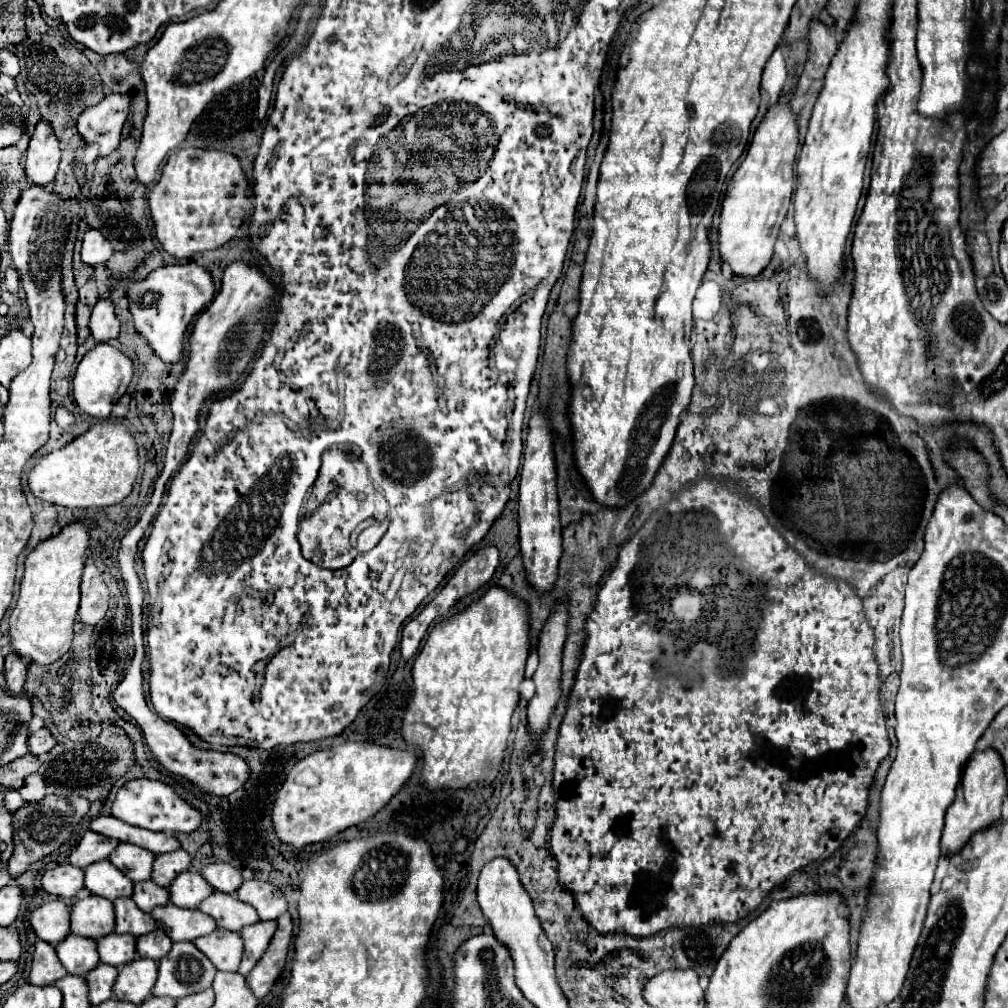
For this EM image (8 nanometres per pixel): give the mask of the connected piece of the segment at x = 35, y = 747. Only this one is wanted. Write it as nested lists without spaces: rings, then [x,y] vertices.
[[[42,727],[42,729],[34,731],[34,733],[28,737],[30,753],[32,753],[32,755],[36,755],[36,757],[38,757],[38,755],[48,753],[54,745],[56,745],[56,739],[52,737],[52,733],[50,733],[46,727]]]

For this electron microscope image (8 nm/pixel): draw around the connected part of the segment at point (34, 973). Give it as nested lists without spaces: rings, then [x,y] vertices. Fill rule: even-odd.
[[[38,941],[34,949],[34,959],[32,959],[32,969],[28,983],[32,985],[52,985],[56,979],[64,977],[66,969],[56,957],[56,951],[50,943]]]

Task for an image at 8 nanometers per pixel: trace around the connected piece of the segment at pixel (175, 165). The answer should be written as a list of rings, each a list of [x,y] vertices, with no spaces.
[[[212,149],[174,151],[162,169],[162,177],[148,191],[148,205],[156,239],[176,259],[222,247],[238,233],[252,211],[240,161],[230,153]]]

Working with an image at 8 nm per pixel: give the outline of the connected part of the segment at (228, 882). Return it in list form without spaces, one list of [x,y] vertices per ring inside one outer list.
[[[210,863],[200,869],[200,875],[212,885],[214,891],[234,893],[242,883],[242,873],[228,863]]]

